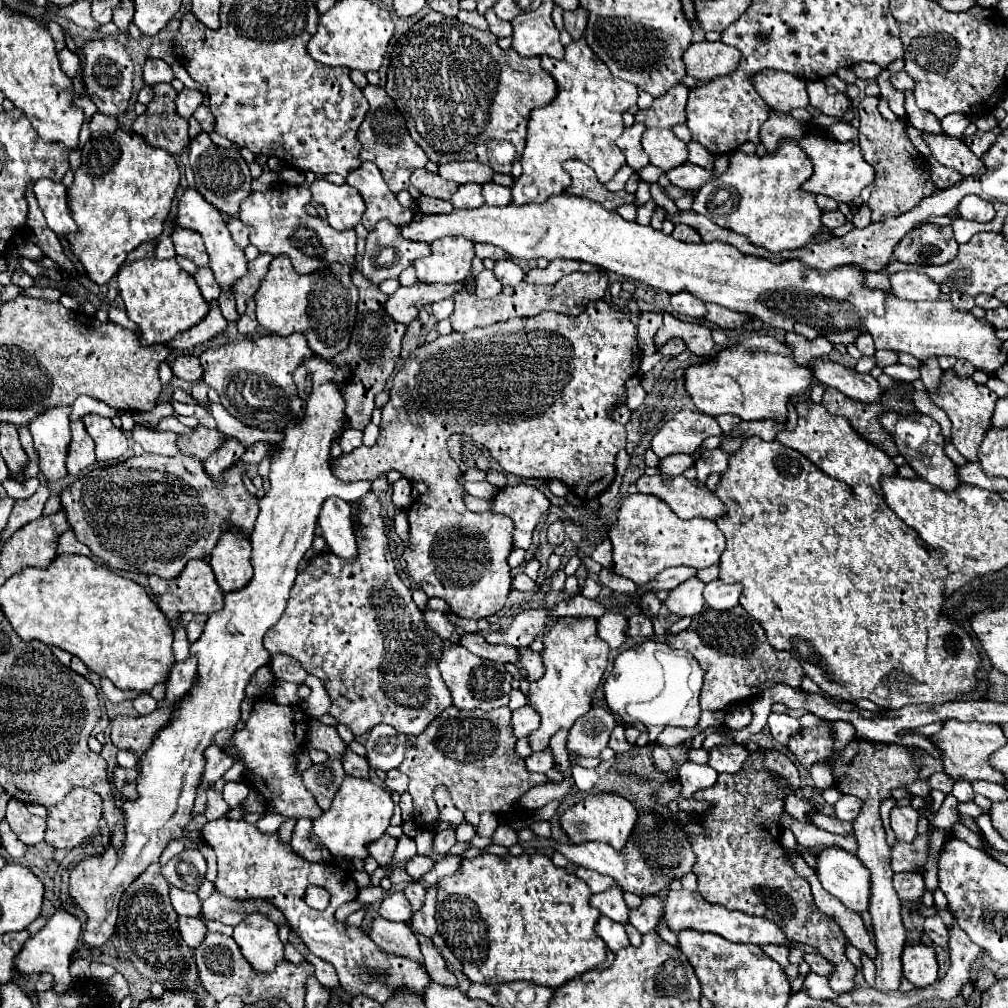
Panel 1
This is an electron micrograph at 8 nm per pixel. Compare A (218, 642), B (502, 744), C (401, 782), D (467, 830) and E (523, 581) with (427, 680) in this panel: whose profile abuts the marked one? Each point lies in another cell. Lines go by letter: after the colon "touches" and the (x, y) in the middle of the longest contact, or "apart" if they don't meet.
A: touches (278, 619)
B: touches (428, 723)
C: apart
D: apart
E: apart

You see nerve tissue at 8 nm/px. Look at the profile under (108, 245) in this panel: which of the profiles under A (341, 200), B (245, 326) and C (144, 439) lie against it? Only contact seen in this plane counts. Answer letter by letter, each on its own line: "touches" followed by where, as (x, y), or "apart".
A: apart
B: apart
C: apart

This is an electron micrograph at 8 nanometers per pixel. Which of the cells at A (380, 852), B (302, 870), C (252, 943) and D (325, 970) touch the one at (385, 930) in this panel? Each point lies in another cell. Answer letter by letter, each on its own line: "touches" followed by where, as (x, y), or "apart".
A: apart
B: touches (391, 952)
C: apart
D: apart

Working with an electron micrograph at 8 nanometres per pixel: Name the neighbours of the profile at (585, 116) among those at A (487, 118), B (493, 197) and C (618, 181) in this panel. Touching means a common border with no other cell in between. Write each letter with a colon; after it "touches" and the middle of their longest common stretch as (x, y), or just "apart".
A: touches (539, 106)
B: touches (512, 195)
C: touches (615, 172)

